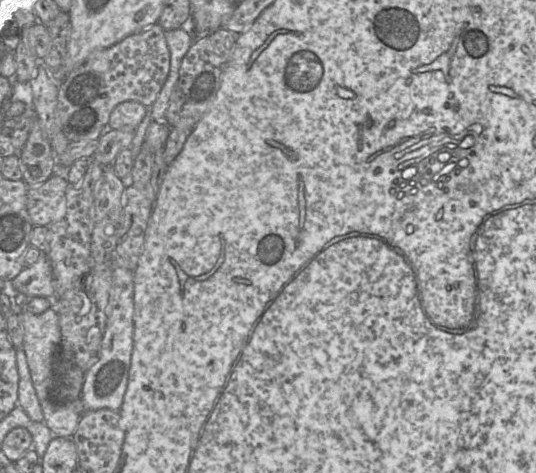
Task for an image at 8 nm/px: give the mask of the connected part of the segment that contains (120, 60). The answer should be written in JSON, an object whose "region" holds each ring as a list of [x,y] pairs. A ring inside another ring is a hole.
{"region":[[[159,23],[93,52],[59,84],[57,107],[64,135],[70,142],[99,139],[108,128],[109,116],[118,104],[131,100],[150,108],[167,79],[169,68],[170,51],[165,30]]]}

